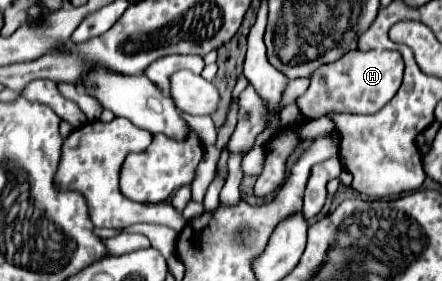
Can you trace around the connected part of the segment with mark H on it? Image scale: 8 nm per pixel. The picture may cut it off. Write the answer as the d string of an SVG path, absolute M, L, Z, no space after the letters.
M359 51L345 53L335 63L321 65L313 75L307 91L297 97L297 107L303 123L325 117L329 113L377 113L401 87L403 81L403 57L399 51Z

